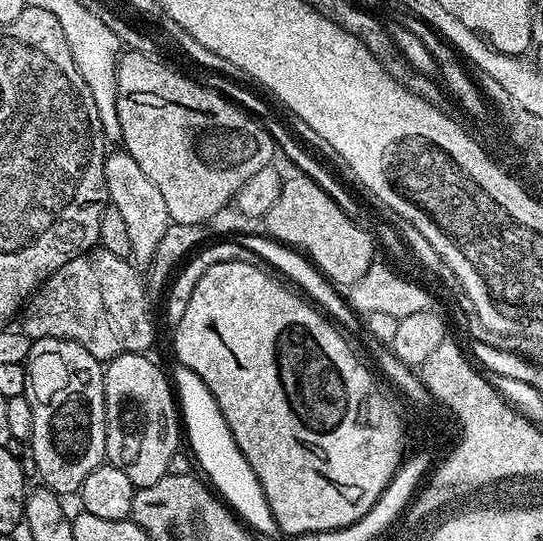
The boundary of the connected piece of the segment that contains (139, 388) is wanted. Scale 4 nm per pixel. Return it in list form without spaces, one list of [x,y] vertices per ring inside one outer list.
[[[123,353],[104,365],[106,461],[118,467],[137,489],[167,475],[174,453],[182,449],[182,418],[173,382],[142,353]]]

